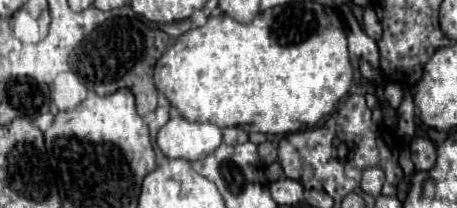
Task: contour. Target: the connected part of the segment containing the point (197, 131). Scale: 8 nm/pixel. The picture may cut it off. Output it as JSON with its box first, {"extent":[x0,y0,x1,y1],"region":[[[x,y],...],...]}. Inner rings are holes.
{"extent":[156,104,222,160],"region":[[[170,104],[170,118],[158,132],[156,144],[168,158],[198,160],[214,152],[222,144],[222,130],[214,124],[186,120]]]}

